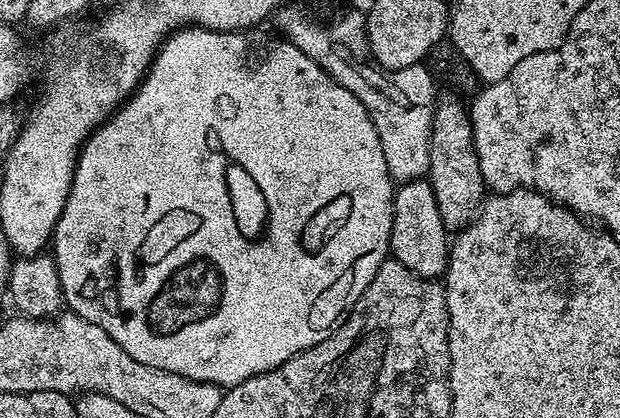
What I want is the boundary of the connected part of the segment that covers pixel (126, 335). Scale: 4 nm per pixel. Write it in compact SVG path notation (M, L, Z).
M189 26L179 29L172 33L163 44L160 45L159 52L152 60L152 66L149 68L139 88L89 136L83 148L80 149L80 158L76 162L74 178L70 186L70 194L66 198L66 206L56 223L56 231L52 233L50 241L51 247L56 247L54 259L56 269L60 275L60 289L64 291L64 304L76 315L86 318L86 322L94 322L94 326L102 326L134 362L142 362L142 366L150 366L158 370L166 370L170 374L182 374L191 380L206 382L207 384L218 384L221 389L227 390L240 384L246 378L254 378L263 372L274 370L282 366L290 358L294 358L298 353L310 350L318 346L328 337L328 333L336 327L341 319L342 313L349 306L358 302L358 298L370 286L374 274L382 266L382 262L389 259L390 234L392 233L392 197L394 195L394 181L388 173L386 166L386 154L382 154L382 142L366 106L346 90L346 86L336 84L326 70L320 68L318 62L311 60L298 46L294 46L291 40L276 36L267 36L264 30L241 30L239 32L215 32L209 28L199 26Z

